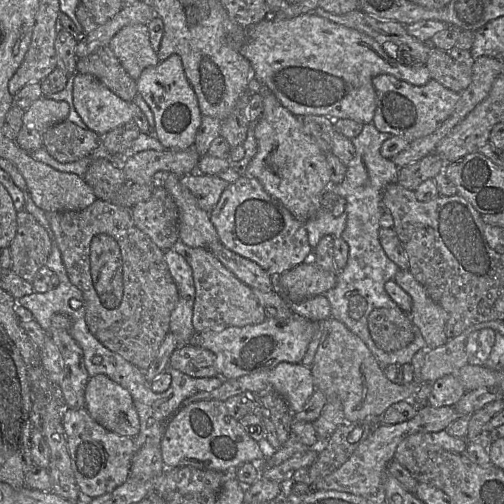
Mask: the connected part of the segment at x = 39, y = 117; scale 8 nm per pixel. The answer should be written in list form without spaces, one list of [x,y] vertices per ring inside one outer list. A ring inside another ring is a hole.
[[[42,97],[34,101],[23,113],[23,124],[40,132],[52,125],[67,120],[69,105],[65,101],[56,101]]]

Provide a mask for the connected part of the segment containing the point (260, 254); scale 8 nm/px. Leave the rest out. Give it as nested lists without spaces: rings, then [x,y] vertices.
[[[241,176],[230,184],[209,213],[209,218],[224,247],[255,262],[270,276],[283,274],[312,258],[313,249],[308,242],[305,223],[297,220],[277,199],[271,197],[255,178]]]

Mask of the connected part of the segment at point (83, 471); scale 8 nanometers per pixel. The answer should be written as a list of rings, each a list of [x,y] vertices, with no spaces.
[[[64,408],[62,424],[71,466],[83,500],[113,491],[130,478],[136,453],[133,438],[111,432],[97,423],[85,408]]]

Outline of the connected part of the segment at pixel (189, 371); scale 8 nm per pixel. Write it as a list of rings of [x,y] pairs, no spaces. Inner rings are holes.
[[[195,345],[179,346],[170,357],[169,368],[195,378],[219,376],[216,355]]]

